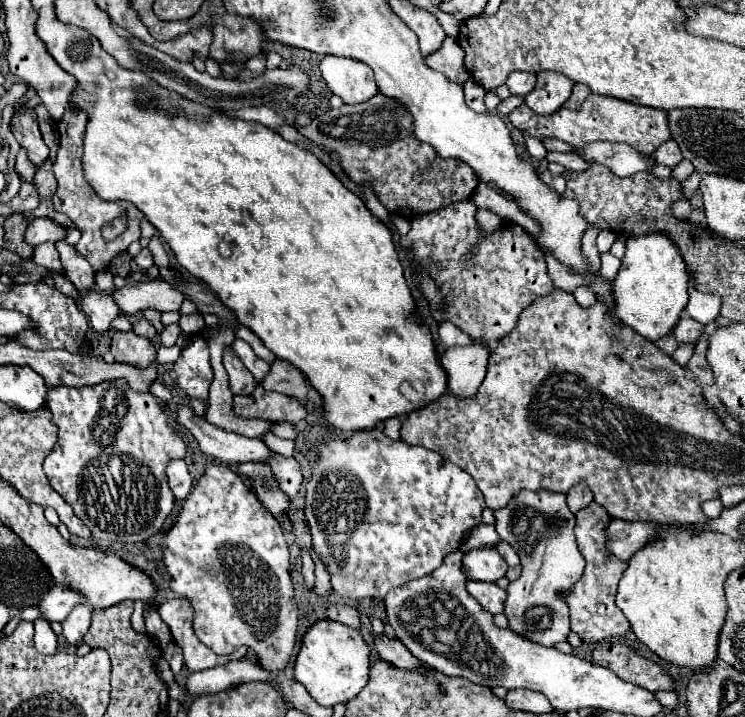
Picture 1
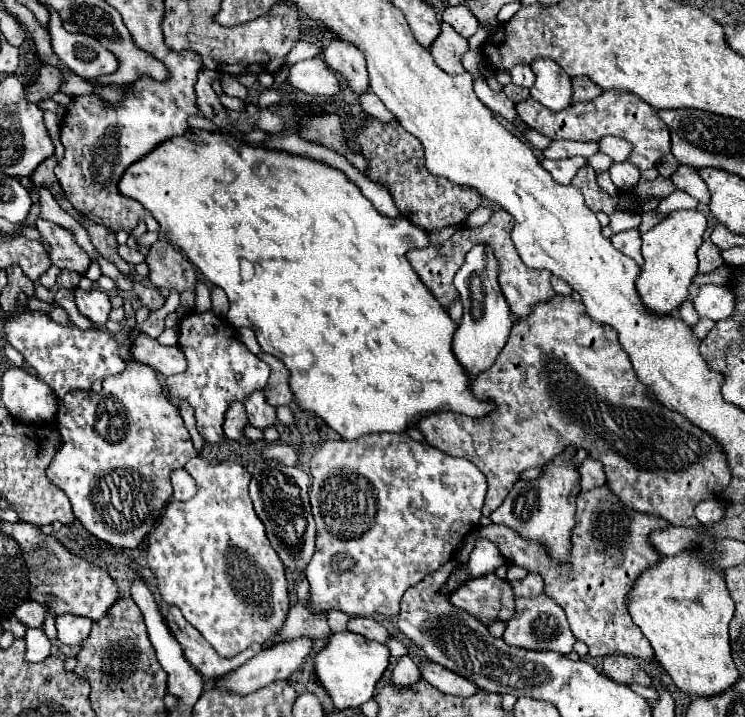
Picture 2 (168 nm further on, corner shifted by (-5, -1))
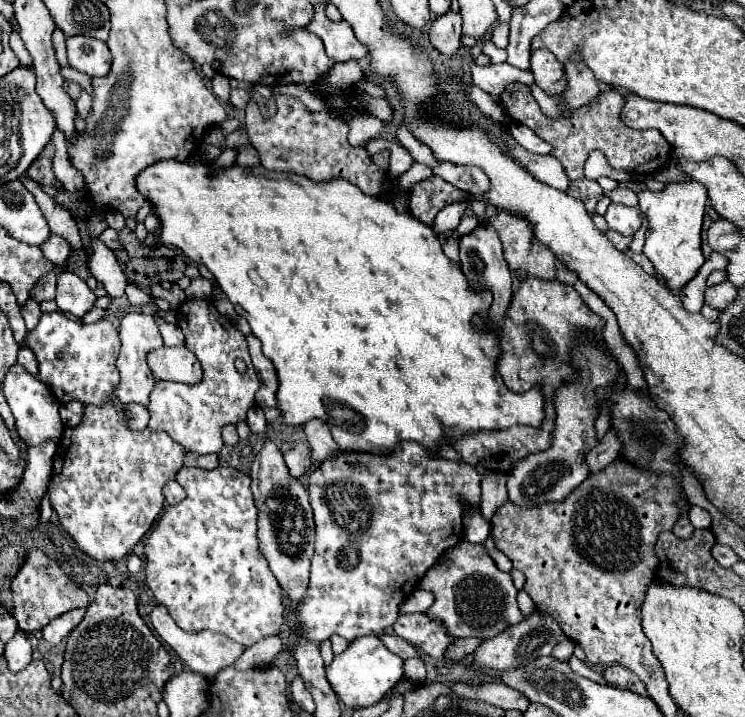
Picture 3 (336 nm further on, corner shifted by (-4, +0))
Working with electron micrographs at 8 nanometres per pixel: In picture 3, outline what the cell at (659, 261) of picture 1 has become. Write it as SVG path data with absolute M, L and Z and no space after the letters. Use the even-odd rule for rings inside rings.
M689 180L687 184L667 184L663 192L637 192L639 208L649 218L649 230L645 234L643 254L651 260L659 278L671 292L681 288L699 272L705 258L701 252L701 226L707 202L707 190L703 184Z

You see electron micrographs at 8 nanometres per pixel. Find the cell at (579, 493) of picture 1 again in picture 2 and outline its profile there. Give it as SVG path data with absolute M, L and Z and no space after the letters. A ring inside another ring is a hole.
M592 457L584 459L582 465L578 467L580 475L582 475L582 491L594 489L594 487L602 487L606 485L606 473L604 473L604 465Z

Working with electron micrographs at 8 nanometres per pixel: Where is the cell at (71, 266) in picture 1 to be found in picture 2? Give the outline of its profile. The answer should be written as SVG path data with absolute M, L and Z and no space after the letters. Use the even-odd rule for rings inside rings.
M38 219L36 227L42 233L44 241L50 245L48 253L52 257L52 263L58 269L84 273L90 267L90 259L88 259L86 251L76 243L74 235L68 229L60 227L52 221L44 221L44 219Z

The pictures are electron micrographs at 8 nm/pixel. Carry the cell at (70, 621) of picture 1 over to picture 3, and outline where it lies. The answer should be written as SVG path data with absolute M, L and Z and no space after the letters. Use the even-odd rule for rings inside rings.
M77 608L77 610L71 610L71 612L65 612L63 616L55 618L51 624L47 624L47 628L43 628L43 638L49 642L49 644L59 644L63 642L71 632L73 628L77 628L77 624L83 620L85 616L85 610L83 608Z

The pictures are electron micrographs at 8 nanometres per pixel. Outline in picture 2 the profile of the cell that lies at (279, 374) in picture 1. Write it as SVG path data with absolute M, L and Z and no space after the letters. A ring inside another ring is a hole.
M260 353L258 359L268 363L268 367L270 367L270 379L268 379L268 385L264 387L266 401L272 407L290 405L294 401L294 397L292 397L292 391L288 385L288 369L284 369L284 363L280 363L276 357L272 357L268 353Z

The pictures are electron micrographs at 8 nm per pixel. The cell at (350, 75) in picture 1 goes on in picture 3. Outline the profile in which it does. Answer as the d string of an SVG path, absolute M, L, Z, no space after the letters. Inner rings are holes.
M325 6L315 8L315 18L308 24L307 29L323 40L327 56L335 62L361 60L367 54L367 48L355 38L347 22L331 22L325 16Z

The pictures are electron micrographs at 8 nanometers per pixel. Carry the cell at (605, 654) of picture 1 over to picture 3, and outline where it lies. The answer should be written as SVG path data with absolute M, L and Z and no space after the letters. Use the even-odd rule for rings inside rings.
M613 664L613 666L609 666L603 674L605 674L605 678L607 678L609 682L615 682L615 686L619 686L619 688L627 688L627 690L631 690L631 692L637 692L637 694L647 696L645 684L643 684L631 670L623 668L621 664Z

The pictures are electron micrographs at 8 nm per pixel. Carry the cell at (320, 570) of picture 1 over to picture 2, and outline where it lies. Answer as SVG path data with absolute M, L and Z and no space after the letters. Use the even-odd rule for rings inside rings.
M328 613L328 625L332 633L344 633L348 629L348 619L344 617L344 613Z

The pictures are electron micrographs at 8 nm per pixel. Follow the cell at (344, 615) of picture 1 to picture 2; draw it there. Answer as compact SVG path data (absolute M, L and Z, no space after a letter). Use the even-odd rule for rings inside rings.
M354 617L354 619L350 619L348 631L364 635L366 639L372 639L372 641L378 641L378 643L386 643L390 639L388 629L372 617Z

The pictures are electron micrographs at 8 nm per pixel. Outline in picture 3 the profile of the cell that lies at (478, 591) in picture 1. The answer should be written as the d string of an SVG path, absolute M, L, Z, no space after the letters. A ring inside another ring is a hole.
M467 540L443 552L439 562L423 576L419 588L435 594L435 602L427 614L433 620L441 620L455 638L477 636L487 640L523 618L515 600L517 588L513 586L511 576L495 566L483 546L475 546Z

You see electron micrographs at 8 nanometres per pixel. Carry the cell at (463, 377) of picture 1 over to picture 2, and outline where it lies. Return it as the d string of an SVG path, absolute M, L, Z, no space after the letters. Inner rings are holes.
M476 245L468 251L464 265L454 277L454 285L460 293L460 299L464 303L464 317L460 321L458 331L454 333L454 355L458 361L466 367L470 377L476 377L484 369L496 361L496 355L504 347L504 341L508 339L508 333L514 325L510 305L498 285L498 259L492 253L488 245Z

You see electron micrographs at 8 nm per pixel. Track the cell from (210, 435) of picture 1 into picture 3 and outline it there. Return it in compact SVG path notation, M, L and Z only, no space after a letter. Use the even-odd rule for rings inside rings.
M297 444L293 450L285 452L283 458L285 458L285 464L287 464L287 468L289 468L293 478L301 478L313 466L313 462L311 462L311 450L309 450L307 444Z

